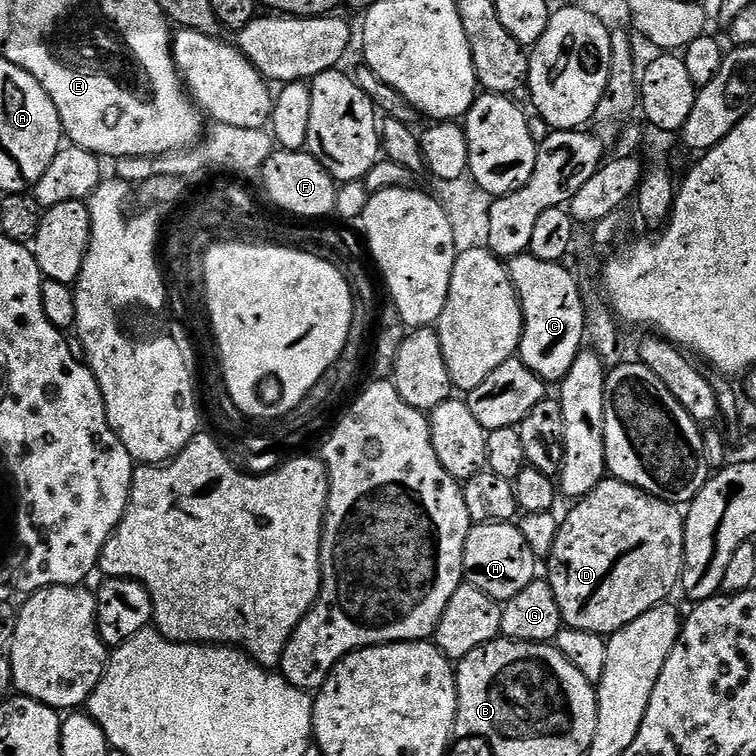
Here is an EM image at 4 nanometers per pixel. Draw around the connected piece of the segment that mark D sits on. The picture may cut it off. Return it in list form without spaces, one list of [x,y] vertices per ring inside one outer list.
[[[605,478],[590,494],[571,505],[568,517],[560,520],[552,555],[547,557],[546,579],[558,598],[564,627],[590,630],[605,638],[622,630],[634,619],[665,603],[684,572],[684,518],[677,505],[654,498],[621,480]]]

